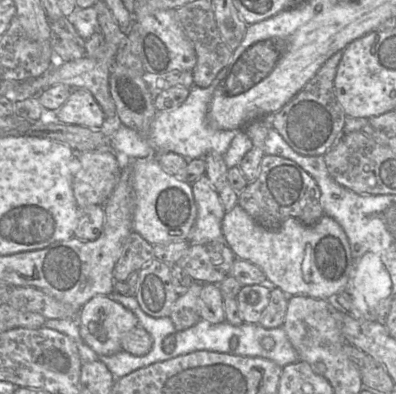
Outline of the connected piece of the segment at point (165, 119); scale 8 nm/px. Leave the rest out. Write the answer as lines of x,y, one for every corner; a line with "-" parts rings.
219,72
212,83
205,88
193,86
187,99
178,107
157,111
146,135
129,128
122,123
110,135
112,150
124,159
155,157
157,153
173,152
191,160
204,158
211,152
225,155
230,144
239,131
218,130
210,126
207,115
216,87
223,79
223,72

